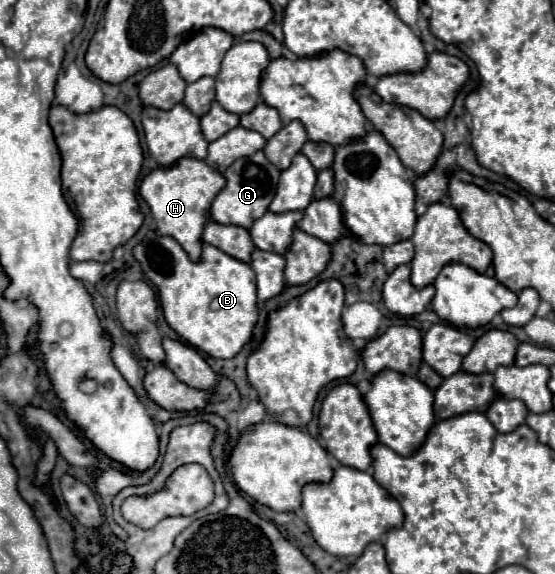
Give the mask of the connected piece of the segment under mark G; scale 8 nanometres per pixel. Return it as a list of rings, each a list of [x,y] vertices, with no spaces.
[[[257,151],[251,157],[235,161],[223,175],[227,179],[227,185],[213,201],[213,207],[211,207],[213,221],[221,223],[221,225],[235,225],[235,227],[251,229],[251,225],[259,217],[263,217],[263,213],[267,213],[267,209],[275,197],[281,171],[269,163],[269,159],[265,157],[263,151]]]

